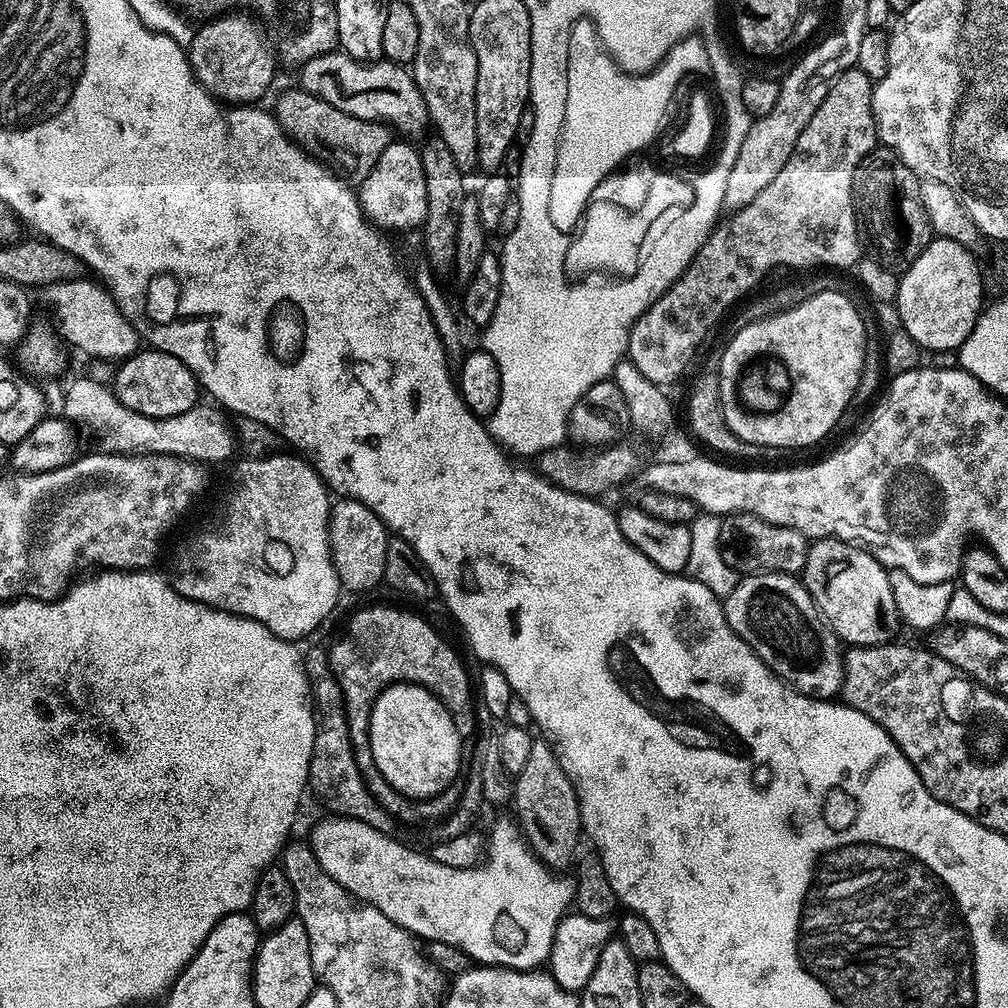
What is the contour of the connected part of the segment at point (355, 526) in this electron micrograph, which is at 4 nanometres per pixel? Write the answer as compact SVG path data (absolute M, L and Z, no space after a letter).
M340 498L333 503L328 533L332 538L332 560L336 563L341 585L352 594L381 587L386 570L386 546L390 533L381 522L380 516L367 508L363 500Z

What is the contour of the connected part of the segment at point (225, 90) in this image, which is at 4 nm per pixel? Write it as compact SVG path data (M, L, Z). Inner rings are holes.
M232 10L209 19L196 28L192 45L186 50L196 81L228 106L252 106L260 102L276 76L277 49L268 41L265 25L255 18L247 11Z

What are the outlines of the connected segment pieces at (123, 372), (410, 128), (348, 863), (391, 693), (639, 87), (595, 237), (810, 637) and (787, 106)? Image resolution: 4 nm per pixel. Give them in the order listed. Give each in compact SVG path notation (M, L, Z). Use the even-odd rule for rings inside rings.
M150 347L138 350L115 369L114 391L122 406L154 420L185 414L198 404L199 396L202 396L196 374L181 362L179 356L166 354L163 348Z
M333 50L318 58L310 58L310 62L299 65L298 72L299 87L303 91L330 102L330 106L338 106L338 110L354 118L391 122L397 133L423 133L423 128L429 127L423 94L413 80L413 73L403 64L391 64L383 58L375 62L355 60L343 50Z
M333 815L331 818L328 818L332 820L324 820L321 824L314 825L310 843L314 854L318 858L318 862L322 866L322 870L326 870L326 874L330 874L330 878L334 878L334 882L341 884L349 894L361 900L363 904L369 904L378 910L382 910L382 914L386 914L386 918L398 922L398 926L402 926L421 941L437 940L438 942L446 942L450 946L454 946L464 952L468 956L469 961L475 962L480 966L512 968L517 972L527 972L539 969L549 959L551 944L554 942L555 931L558 929L559 922L564 916L569 914L570 909L573 907L574 884L572 880L563 880L560 877L563 875L557 874L555 871L550 870L548 865L543 864L540 857L529 848L528 841L524 839L524 834L520 831L519 823L511 815L508 816L500 816L493 822L492 833L489 831L486 836L486 855L472 868L442 866L442 862L434 862L431 855L424 853L423 856L422 853L415 852L412 848L407 848L402 841L395 840L395 835L374 830L374 826L366 826L366 822L347 820L345 816Z
M391 684L372 707L368 741L374 762L396 792L414 800L437 796L461 775L462 737L448 707L420 684Z
M696 40L678 44L672 56L654 68L648 76L620 76L616 84L616 64L604 64L608 72L592 72L584 85L580 85L580 68L576 68L575 98L566 102L567 132L564 148L560 148L560 167L554 169L554 183L550 186L550 218L560 228L572 228L588 192L596 186L596 180L632 148L640 148L644 140L652 140L656 124L660 124L660 112L664 112L664 100L668 100L668 84L672 76L680 76L684 68L704 68L704 48L696 48ZM584 87L584 92L580 88Z
M662 176L662 178L654 180L654 184L652 184L652 202L646 208L648 212L642 216L634 216L630 220L626 218L624 208L614 208L610 204L596 204L590 212L586 228L582 228L578 224L580 234L578 234L578 238L569 243L566 250L564 272L570 278L584 278L584 275L596 272L600 276L614 275L623 280L631 268L631 246L635 239L647 235L648 220L650 220L650 224L662 224L662 214L664 214L664 218L668 218L670 208L686 210L691 207L691 203L695 201L697 195L697 187L686 180L674 180L674 178ZM678 194L680 194L680 202L678 202Z
M783 572L745 575L728 596L723 597L724 617L733 633L745 640L785 685L813 700L832 700L844 687L842 642L831 630L826 631L824 616L795 575Z
M856 12L852 20L844 16L841 27L833 36L826 37L817 48L810 49L789 70L788 77L780 80L780 93L774 110L753 119L750 132L743 140L743 145L738 146L738 158L734 158L734 166L730 169L730 178L726 182L725 209L735 210L754 202L754 197L765 186L770 186L778 170L786 166L786 158L794 154L794 142L798 142L798 134L806 130L806 122L814 118L814 110L818 110L822 98L826 98L829 84L838 74L856 67L858 49L862 47L865 32L869 31L866 12Z

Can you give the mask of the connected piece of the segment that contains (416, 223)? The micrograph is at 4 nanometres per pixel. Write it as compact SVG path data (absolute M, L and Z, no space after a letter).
M394 142L382 150L382 158L374 162L374 170L359 181L358 195L364 215L381 230L393 228L396 232L408 232L411 228L423 229L428 217L426 198L426 174L422 174L420 153L408 144Z

